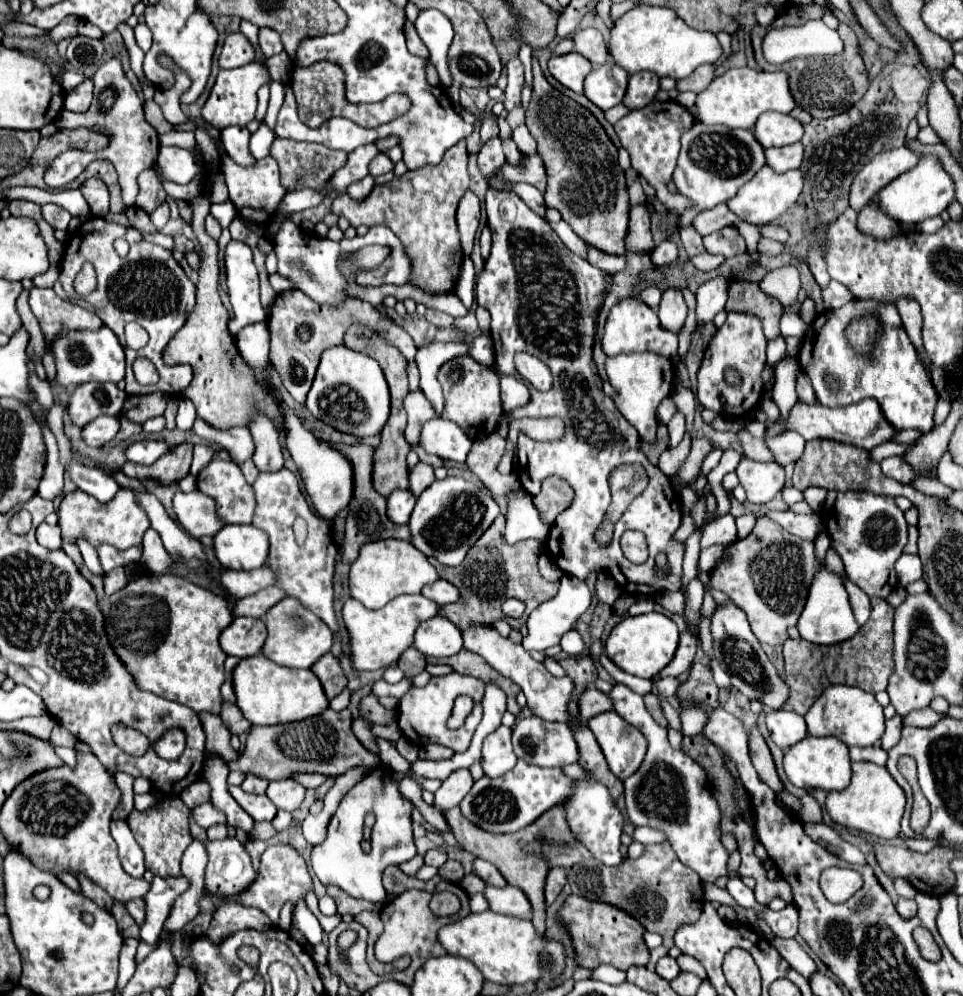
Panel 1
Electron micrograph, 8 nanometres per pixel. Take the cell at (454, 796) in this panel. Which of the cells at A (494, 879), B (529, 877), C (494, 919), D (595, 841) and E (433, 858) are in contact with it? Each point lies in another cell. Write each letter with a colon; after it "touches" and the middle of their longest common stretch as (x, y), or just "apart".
A: apart
B: touches (450, 807)
C: apart
D: touches (466, 793)
E: apart

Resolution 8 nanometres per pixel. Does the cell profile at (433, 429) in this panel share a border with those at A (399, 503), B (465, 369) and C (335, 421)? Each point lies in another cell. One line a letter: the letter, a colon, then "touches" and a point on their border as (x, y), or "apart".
A: apart
B: touches (457, 425)
C: apart

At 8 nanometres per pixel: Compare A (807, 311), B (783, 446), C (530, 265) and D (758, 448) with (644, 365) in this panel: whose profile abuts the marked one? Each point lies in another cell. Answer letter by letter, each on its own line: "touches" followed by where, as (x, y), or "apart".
A: apart
B: apart
C: touches (626, 419)
D: apart

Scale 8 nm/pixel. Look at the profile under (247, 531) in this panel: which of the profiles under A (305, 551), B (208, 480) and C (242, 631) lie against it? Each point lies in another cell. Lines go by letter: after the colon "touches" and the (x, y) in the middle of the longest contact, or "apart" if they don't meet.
A: touches (267, 537)
B: touches (238, 523)
C: apart

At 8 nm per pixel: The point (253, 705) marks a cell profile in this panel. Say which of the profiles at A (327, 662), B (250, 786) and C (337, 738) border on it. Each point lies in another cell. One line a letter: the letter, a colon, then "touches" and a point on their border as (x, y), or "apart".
A: touches (321, 684)
B: apart
C: touches (290, 721)

